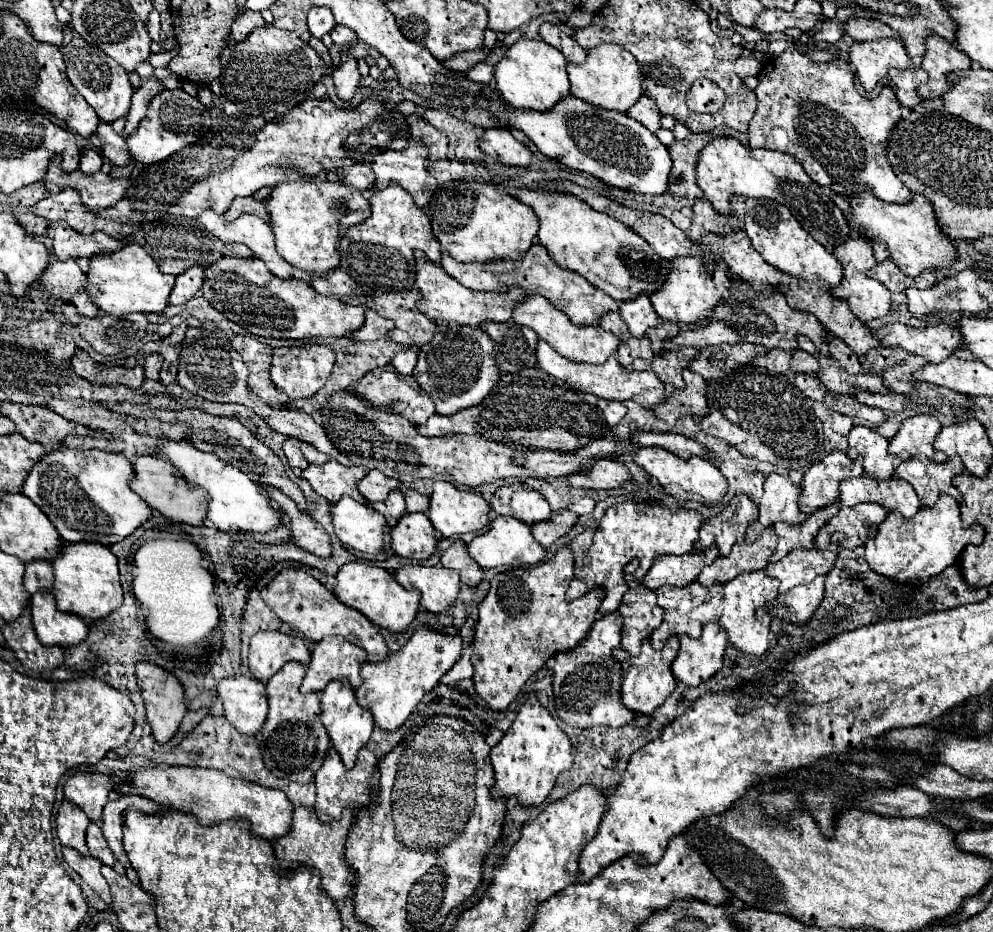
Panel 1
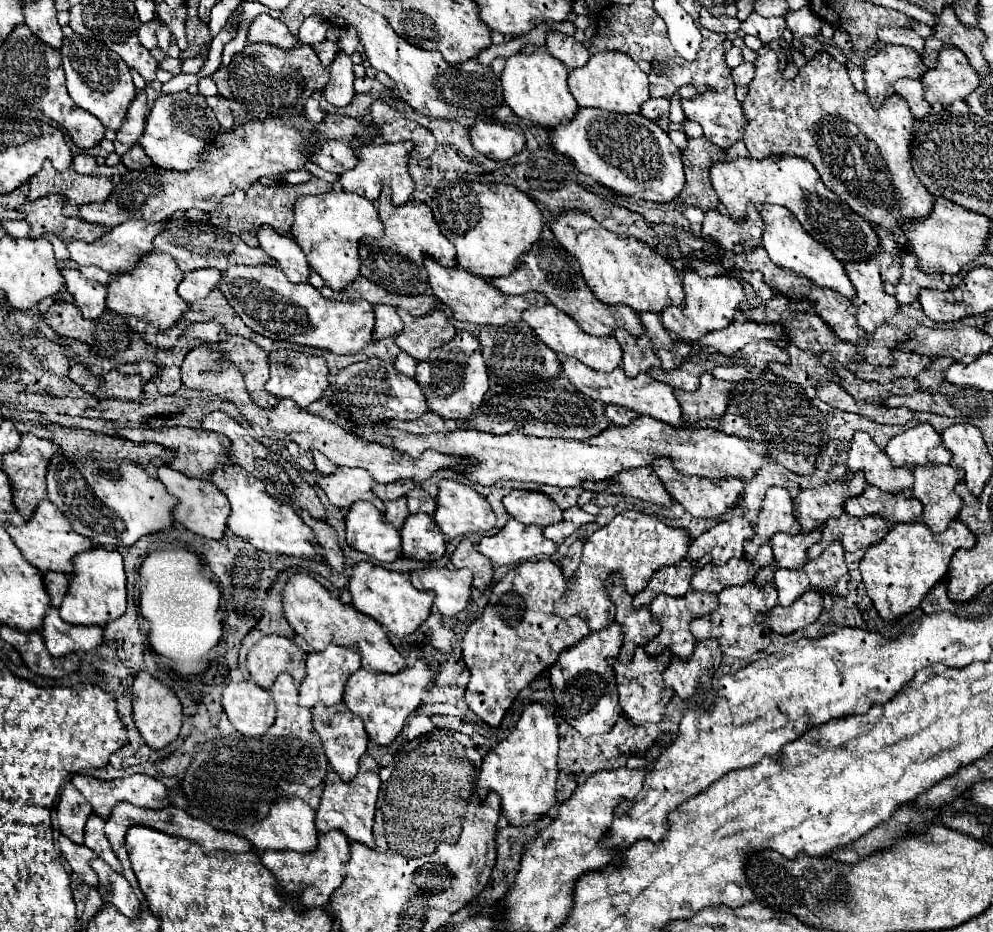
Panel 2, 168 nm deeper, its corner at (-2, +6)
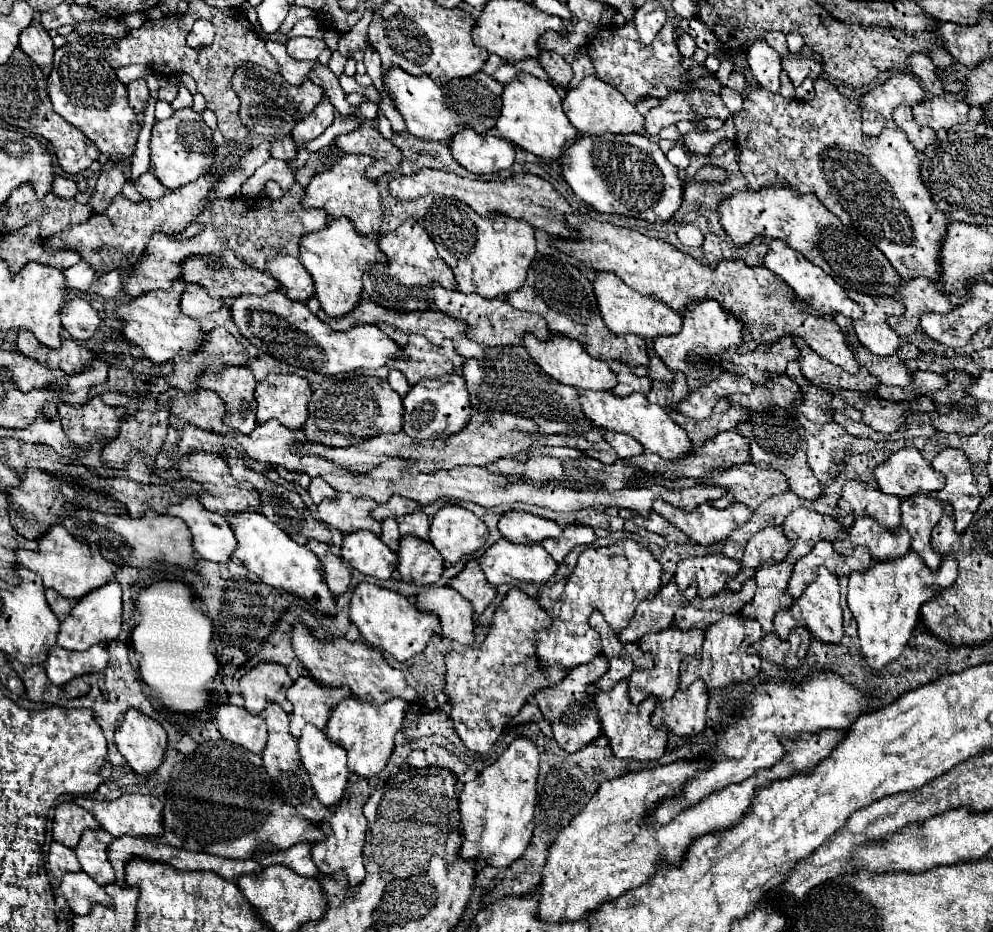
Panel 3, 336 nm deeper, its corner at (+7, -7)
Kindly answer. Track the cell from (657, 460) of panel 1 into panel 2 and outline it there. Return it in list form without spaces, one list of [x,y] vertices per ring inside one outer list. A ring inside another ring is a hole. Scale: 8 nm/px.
[[[654,458],[650,468],[662,480],[662,484],[666,486],[666,492],[676,502],[680,502],[686,512],[690,512],[696,518],[714,518],[714,516],[724,514],[728,508],[732,508],[738,502],[738,498],[742,494],[742,482],[738,478],[720,478],[718,482],[710,482],[710,478],[694,478],[694,476],[678,474],[678,470],[674,470],[674,464],[670,462],[670,458]]]

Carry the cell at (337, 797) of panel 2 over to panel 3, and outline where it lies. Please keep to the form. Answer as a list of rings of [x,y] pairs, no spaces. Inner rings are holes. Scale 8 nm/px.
[[[351,775],[349,783],[347,783],[347,791],[345,797],[337,803],[337,809],[333,811],[333,815],[321,823],[321,831],[325,833],[325,841],[313,845],[313,861],[317,865],[317,869],[331,877],[335,873],[345,873],[347,875],[347,883],[351,887],[355,887],[357,883],[361,883],[365,879],[365,865],[363,865],[363,845],[365,845],[365,831],[367,831],[367,819],[363,815],[363,805],[369,799],[369,785],[367,779]]]

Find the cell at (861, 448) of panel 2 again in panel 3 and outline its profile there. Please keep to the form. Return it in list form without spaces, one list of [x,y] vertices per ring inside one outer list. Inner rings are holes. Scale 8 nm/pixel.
[[[847,481],[843,487],[843,497],[839,499],[839,519],[847,515],[871,517],[887,531],[895,531],[899,527],[899,499],[893,495],[885,495],[879,489],[865,487],[865,483]]]

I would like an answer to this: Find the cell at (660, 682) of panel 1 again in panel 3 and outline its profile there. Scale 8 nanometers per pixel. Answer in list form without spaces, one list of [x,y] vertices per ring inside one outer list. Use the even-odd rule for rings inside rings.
[[[619,681],[611,691],[601,691],[597,688],[596,683],[593,683],[593,685],[589,685],[589,695],[593,697],[593,701],[597,705],[597,715],[601,719],[603,735],[609,739],[609,747],[615,757],[639,759],[639,761],[663,757],[669,731],[665,727],[651,725],[651,715],[655,711],[655,703],[657,703],[655,699],[645,699],[641,705],[631,705],[629,693],[627,693],[627,681]]]

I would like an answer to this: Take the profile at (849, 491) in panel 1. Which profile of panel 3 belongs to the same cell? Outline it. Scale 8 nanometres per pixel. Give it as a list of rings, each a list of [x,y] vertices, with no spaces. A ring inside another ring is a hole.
[[[857,517],[849,537],[835,541],[833,549],[841,555],[851,555],[853,547],[867,547],[873,561],[891,561],[905,555],[911,547],[908,531],[901,527],[899,533],[889,533],[883,527],[877,527],[873,519]]]

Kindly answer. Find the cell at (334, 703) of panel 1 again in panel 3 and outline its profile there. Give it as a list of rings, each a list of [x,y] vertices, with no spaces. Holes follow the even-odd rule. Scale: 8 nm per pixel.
[[[307,725],[303,729],[303,735],[299,739],[299,757],[301,757],[301,763],[305,767],[305,771],[309,773],[309,779],[311,779],[311,789],[315,791],[315,797],[325,805],[325,807],[333,807],[341,801],[343,793],[345,793],[345,785],[347,785],[347,779],[349,779],[349,769],[347,769],[347,753],[331,743],[327,739],[327,735],[323,731],[319,731],[317,727],[313,725]]]

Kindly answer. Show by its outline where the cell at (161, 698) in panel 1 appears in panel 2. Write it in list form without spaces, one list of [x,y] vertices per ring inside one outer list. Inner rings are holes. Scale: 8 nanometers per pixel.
[[[140,670],[134,676],[132,694],[134,694],[134,722],[136,722],[136,728],[140,730],[140,734],[144,736],[146,744],[152,750],[160,750],[166,744],[174,742],[180,734],[180,726],[184,720],[182,704],[180,704],[176,692],[172,688],[168,688],[166,684],[162,684],[158,678],[154,678],[148,670]]]

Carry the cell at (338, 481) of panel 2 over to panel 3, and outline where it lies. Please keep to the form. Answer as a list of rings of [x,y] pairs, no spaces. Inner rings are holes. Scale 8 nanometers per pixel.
[[[339,493],[335,501],[323,501],[317,507],[319,519],[341,533],[371,531],[381,535],[381,523],[371,517],[371,511],[377,507],[373,499],[357,499],[349,493]]]

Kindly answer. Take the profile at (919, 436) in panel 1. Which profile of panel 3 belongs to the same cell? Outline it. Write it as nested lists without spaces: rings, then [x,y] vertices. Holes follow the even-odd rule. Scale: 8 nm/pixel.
[[[901,449],[875,469],[875,481],[883,493],[909,499],[919,493],[941,491],[945,477],[917,449]]]

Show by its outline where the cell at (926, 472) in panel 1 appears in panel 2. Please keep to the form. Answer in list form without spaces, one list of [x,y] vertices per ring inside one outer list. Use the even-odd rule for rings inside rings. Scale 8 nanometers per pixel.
[[[916,466],[914,486],[904,490],[906,496],[914,496],[924,504],[924,522],[932,532],[944,532],[948,522],[958,516],[962,498],[954,494],[954,486],[964,478],[962,470],[954,466]]]

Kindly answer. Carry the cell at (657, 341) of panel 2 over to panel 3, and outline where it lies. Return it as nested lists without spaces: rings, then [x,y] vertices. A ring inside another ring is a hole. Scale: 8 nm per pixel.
[[[647,341],[649,343],[649,359],[651,359],[651,363],[649,363],[649,379],[657,379],[657,381],[663,381],[663,383],[673,383],[673,379],[675,379],[675,373],[673,371],[669,371],[667,367],[665,367],[665,363],[661,363],[661,359],[657,359],[657,353],[653,351],[653,341]]]

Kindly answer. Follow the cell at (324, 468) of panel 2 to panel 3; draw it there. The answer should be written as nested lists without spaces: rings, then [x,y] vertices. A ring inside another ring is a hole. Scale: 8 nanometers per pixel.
[[[311,479],[311,485],[309,485],[309,495],[311,499],[315,501],[315,505],[319,505],[321,501],[325,499],[337,499],[337,491],[333,487],[329,487],[329,483],[325,483],[323,479]]]

